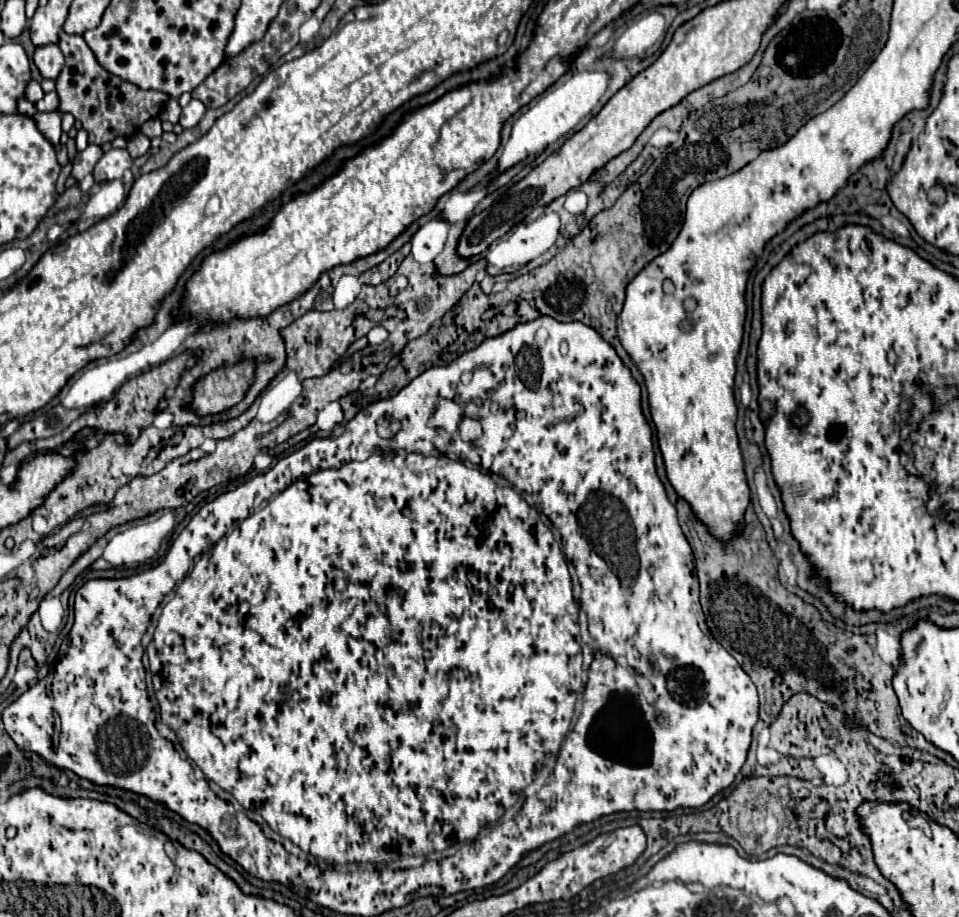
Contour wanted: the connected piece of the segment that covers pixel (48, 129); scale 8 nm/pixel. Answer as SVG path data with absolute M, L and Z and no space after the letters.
M39 112L35 114L35 124L39 128L39 132L53 144L57 146L59 144L59 136L61 136L61 114L59 112Z

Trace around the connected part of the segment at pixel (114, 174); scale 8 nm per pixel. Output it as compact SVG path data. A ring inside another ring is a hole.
M111 148L109 152L103 154L103 158L97 162L93 176L95 182L107 182L107 180L115 180L115 178L123 178L123 172L127 168L131 168L133 158L129 156L127 150L121 148Z

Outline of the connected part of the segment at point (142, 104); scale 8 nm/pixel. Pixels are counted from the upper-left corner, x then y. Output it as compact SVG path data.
M61 30L59 48L65 56L65 66L61 70L61 76L55 80L57 94L61 98L59 112L73 114L89 132L91 144L101 146L115 140L117 136L133 134L143 122L155 118L163 110L165 102L169 100L169 94L165 92L141 90L103 70L93 50L83 40L83 36L71 36Z

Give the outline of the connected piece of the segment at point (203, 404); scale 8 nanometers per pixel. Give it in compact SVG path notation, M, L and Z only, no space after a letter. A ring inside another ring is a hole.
M243 358L235 366L211 372L195 386L191 410L199 416L207 416L237 404L245 396L247 386L253 382L253 370L255 362Z

